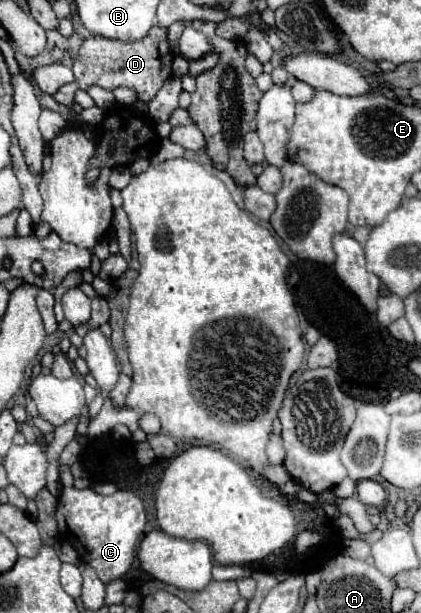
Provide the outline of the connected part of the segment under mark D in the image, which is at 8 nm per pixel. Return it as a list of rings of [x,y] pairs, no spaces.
[[[152,27],[150,33],[134,43],[124,43],[116,39],[104,39],[104,37],[88,37],[84,45],[80,47],[78,57],[74,59],[74,81],[64,85],[58,93],[54,93],[54,99],[62,105],[72,107],[76,91],[86,91],[92,85],[104,87],[104,89],[118,89],[118,87],[130,87],[138,93],[142,101],[150,101],[156,91],[162,87],[162,83],[170,77],[170,47],[166,41],[166,29]]]

